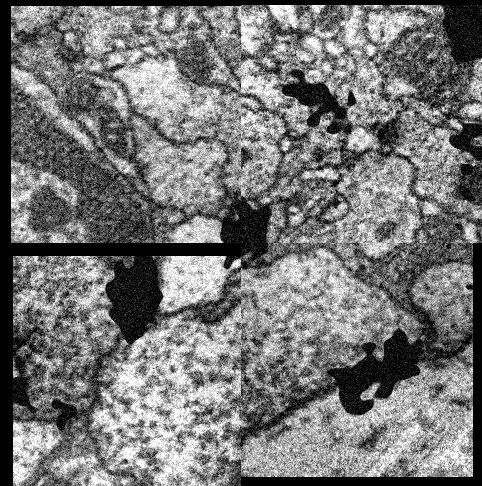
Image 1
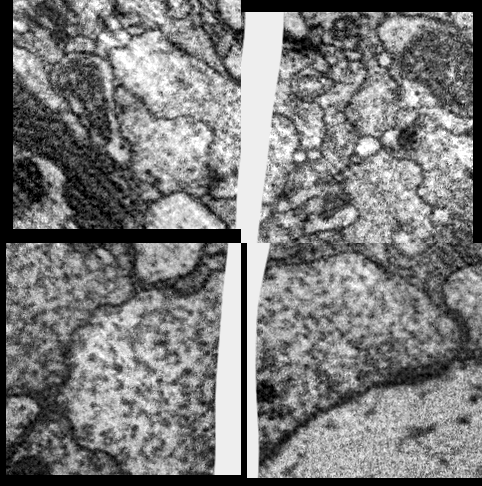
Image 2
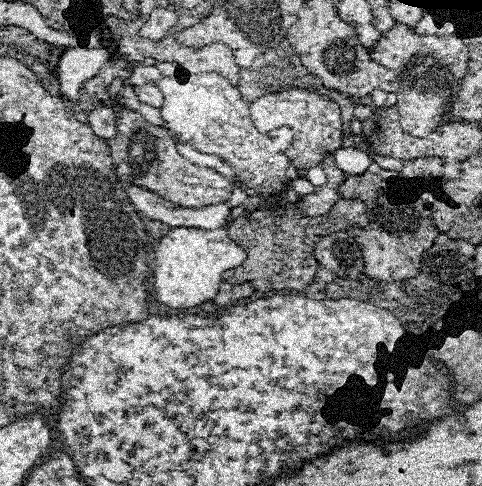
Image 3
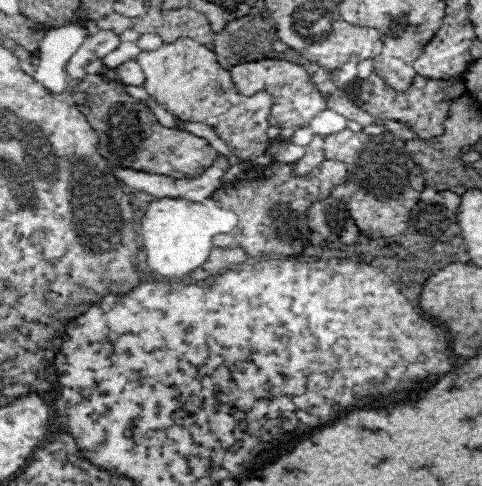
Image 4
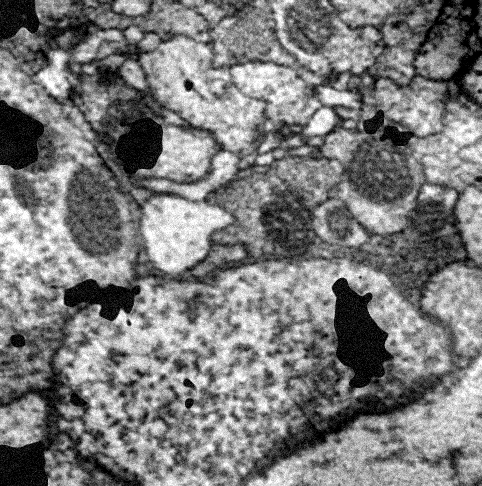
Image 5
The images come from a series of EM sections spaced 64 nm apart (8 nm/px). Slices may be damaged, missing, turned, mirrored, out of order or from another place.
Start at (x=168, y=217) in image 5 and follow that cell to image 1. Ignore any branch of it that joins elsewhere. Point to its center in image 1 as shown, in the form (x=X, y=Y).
(x=196, y=263)

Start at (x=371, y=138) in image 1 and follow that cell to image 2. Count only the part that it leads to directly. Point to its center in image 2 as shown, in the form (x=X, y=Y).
(x=368, y=146)

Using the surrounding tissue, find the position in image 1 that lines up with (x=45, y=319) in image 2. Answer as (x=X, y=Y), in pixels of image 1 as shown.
(x=66, y=344)

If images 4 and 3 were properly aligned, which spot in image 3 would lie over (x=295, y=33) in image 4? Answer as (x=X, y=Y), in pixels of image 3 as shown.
(x=318, y=69)

